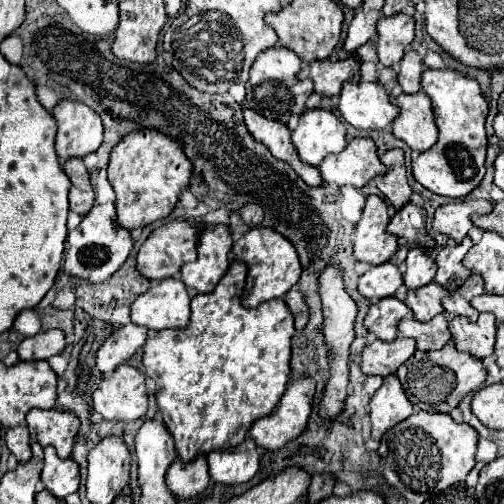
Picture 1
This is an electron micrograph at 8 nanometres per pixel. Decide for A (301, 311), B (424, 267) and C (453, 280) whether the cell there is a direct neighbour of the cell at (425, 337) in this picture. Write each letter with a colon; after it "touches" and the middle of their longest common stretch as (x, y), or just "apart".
A: apart
B: apart
C: apart

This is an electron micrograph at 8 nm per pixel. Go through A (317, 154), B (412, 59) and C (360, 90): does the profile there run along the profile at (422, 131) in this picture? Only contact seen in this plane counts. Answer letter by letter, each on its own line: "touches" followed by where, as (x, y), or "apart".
A: apart
B: touches (412, 93)
C: touches (397, 113)

